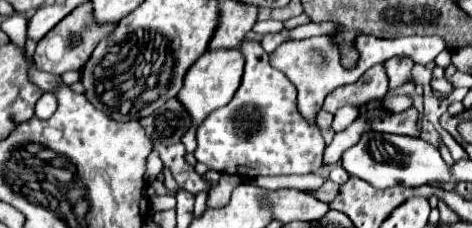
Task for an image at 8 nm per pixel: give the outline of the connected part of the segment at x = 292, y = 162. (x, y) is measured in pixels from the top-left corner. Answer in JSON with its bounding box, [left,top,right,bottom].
[194,41,324,179]

